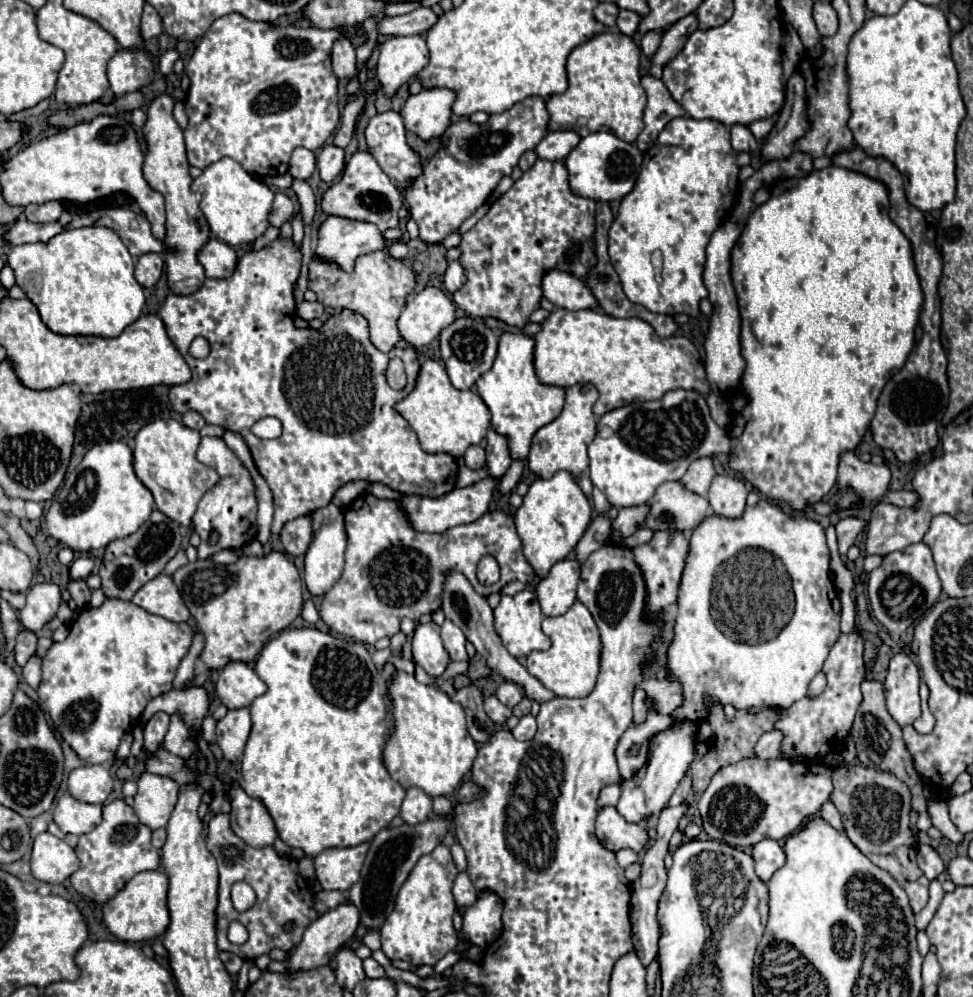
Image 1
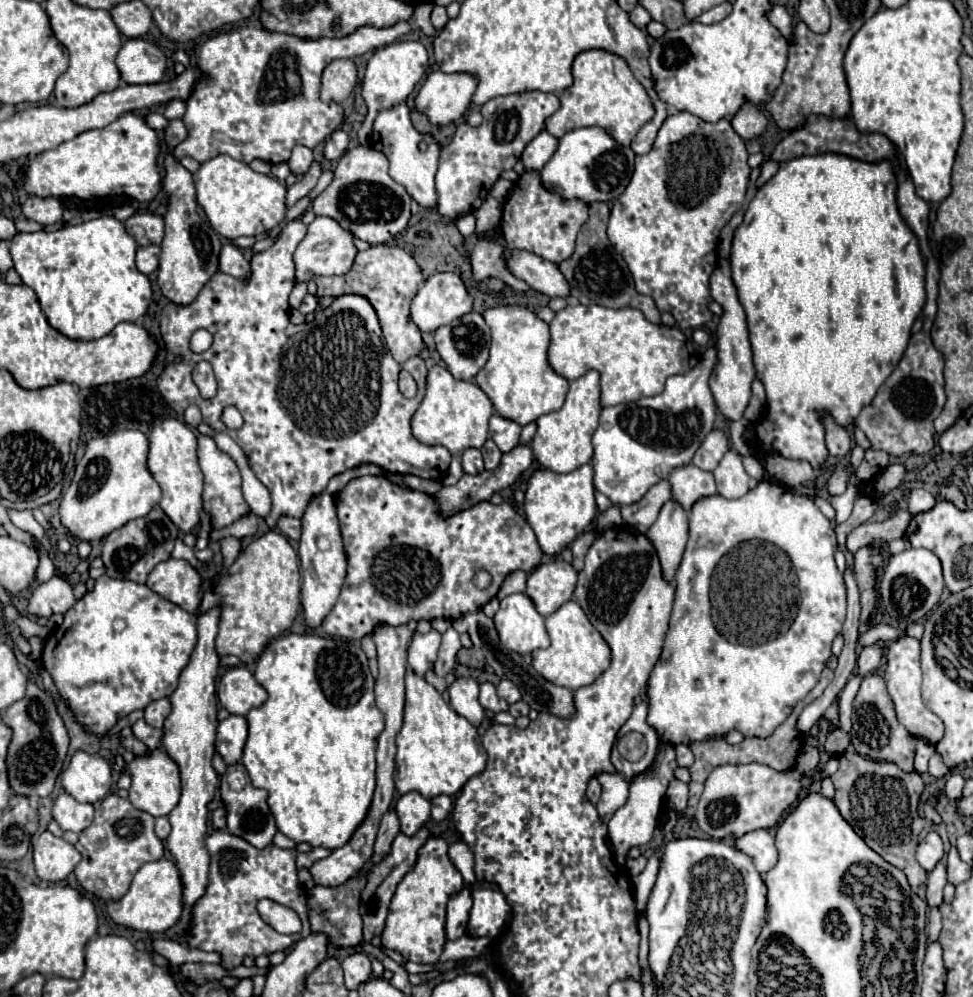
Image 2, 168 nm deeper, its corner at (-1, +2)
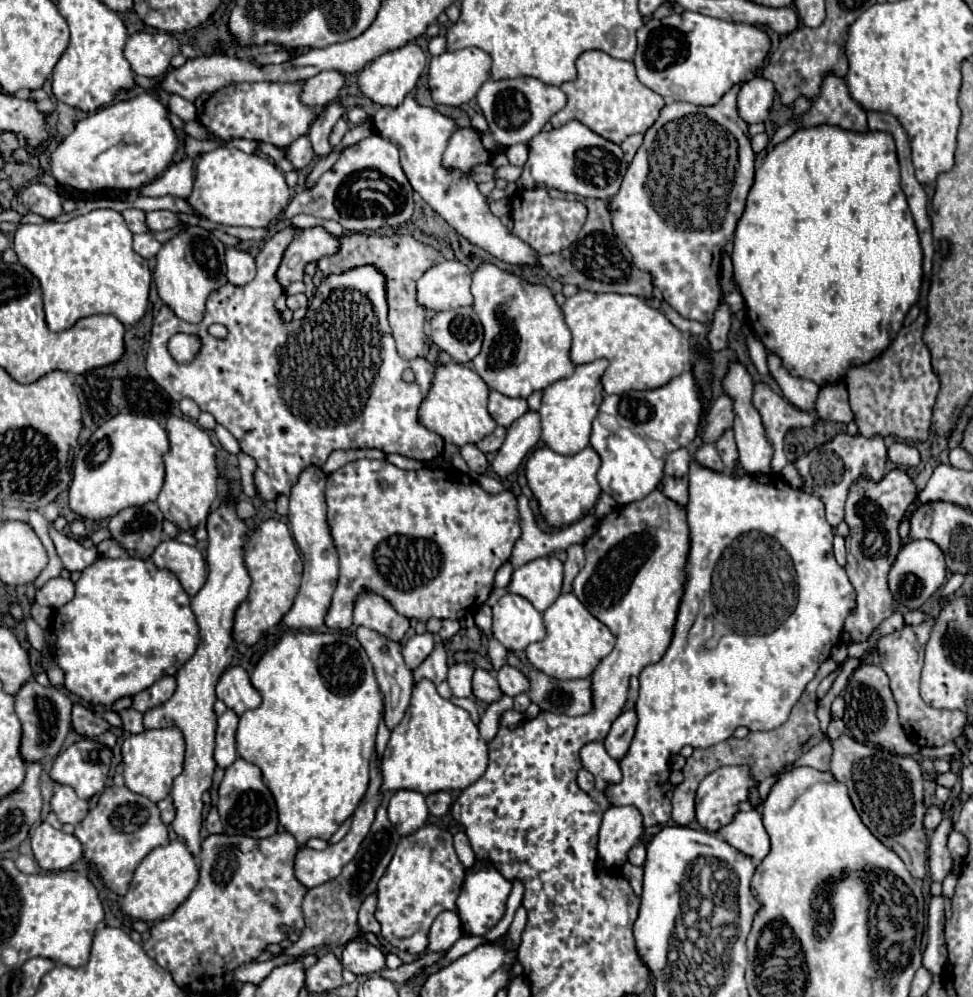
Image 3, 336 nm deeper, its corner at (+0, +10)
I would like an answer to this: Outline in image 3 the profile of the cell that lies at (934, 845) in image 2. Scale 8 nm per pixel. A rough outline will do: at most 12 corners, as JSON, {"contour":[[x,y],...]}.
{"contour":[[928,807],[924,827],[932,831],[942,821],[942,809]]}

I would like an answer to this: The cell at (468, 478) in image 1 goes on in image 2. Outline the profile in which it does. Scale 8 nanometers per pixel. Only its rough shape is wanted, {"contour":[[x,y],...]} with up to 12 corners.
{"contour":[[491,439],[481,447],[485,469],[497,467],[501,451]]}

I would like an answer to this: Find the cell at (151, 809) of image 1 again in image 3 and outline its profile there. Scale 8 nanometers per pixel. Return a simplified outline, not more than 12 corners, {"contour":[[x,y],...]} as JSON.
{"contour":[[172,725],[122,743],[126,787],[158,803],[182,773]]}

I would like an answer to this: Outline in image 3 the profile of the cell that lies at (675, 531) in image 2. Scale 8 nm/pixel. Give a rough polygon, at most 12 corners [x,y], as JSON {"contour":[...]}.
{"contour":[[666,475],[662,491],[680,505],[688,503],[688,481]]}

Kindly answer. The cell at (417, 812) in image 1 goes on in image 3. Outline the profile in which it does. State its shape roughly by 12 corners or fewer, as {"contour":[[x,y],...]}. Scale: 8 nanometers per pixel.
{"contour":[[396,791],[388,819],[400,837],[416,833],[428,819],[418,791]]}

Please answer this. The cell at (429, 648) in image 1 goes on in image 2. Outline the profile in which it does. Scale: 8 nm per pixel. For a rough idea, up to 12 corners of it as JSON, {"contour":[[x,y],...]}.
{"contour":[[415,633],[407,663],[423,677],[433,669],[441,633]]}

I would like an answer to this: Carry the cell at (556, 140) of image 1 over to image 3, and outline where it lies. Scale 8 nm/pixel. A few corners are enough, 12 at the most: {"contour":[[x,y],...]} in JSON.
{"contour":[[524,143],[508,149],[510,165],[524,165],[528,159],[528,147]]}

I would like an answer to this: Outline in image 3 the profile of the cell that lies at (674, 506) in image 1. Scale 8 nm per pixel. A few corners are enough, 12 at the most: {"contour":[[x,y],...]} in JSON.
{"contour":[[704,443],[692,457],[704,467],[724,471],[714,443]]}

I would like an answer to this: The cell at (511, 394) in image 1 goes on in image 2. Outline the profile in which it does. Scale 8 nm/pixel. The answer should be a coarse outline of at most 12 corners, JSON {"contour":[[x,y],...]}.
{"contour":[[523,307],[483,313],[491,355],[475,383],[521,427],[559,411],[569,381],[549,325]]}

